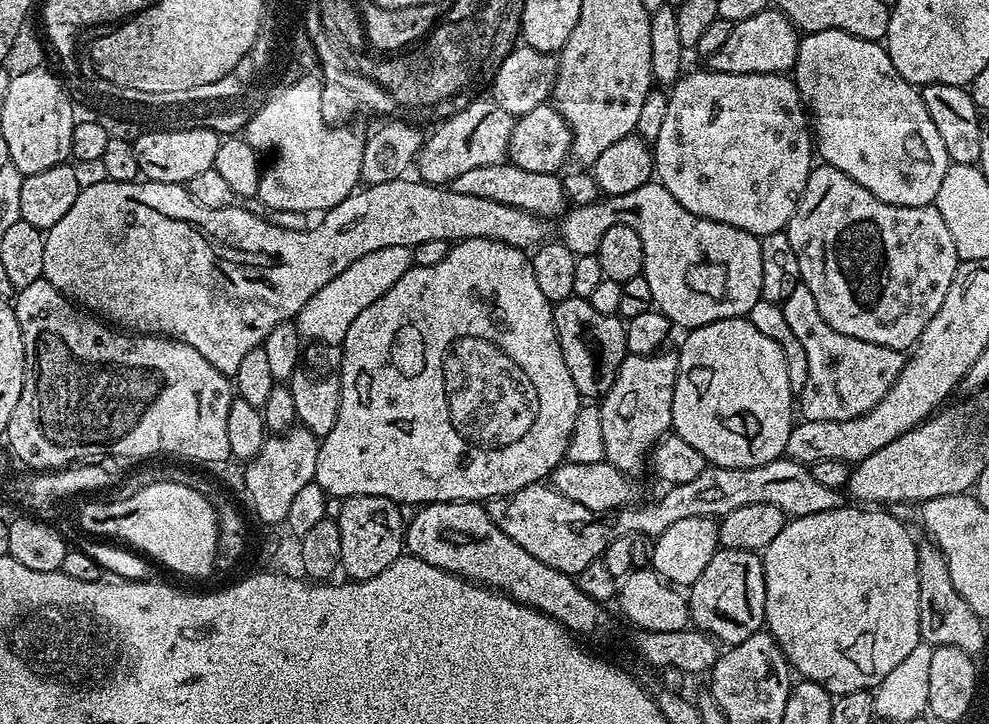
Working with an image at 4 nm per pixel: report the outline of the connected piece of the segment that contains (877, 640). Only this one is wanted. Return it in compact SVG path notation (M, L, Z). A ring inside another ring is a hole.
M845 506L835 508L834 510L826 510L825 512L815 512L809 516L798 516L789 519L785 523L782 534L778 534L778 538L774 538L774 542L770 542L768 548L763 549L762 559L764 561L764 581L766 582L766 610L764 611L764 623L767 631L778 642L778 646L784 652L784 657L788 659L789 665L803 679L813 680L815 684L820 684L831 692L833 697L842 694L850 694L851 692L867 692L875 689L877 684L881 684L886 678L886 674L890 674L890 670L894 670L894 666L898 666L898 662L902 662L902 658L906 658L906 654L910 654L910 650L914 650L914 646L922 643L920 639L920 627L918 626L918 547L917 541L912 541L910 533L904 529L904 524L896 516L891 516L888 510L873 510L868 506Z

